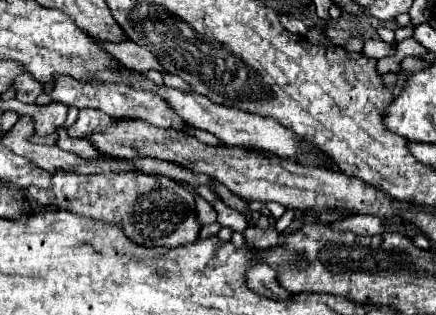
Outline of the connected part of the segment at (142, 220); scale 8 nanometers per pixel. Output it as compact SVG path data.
M52 172L50 190L30 186L26 192L44 210L66 208L94 220L118 224L122 232L144 248L178 248L198 238L200 224L196 222L194 198L178 182L144 172L108 172L108 174L78 174Z

